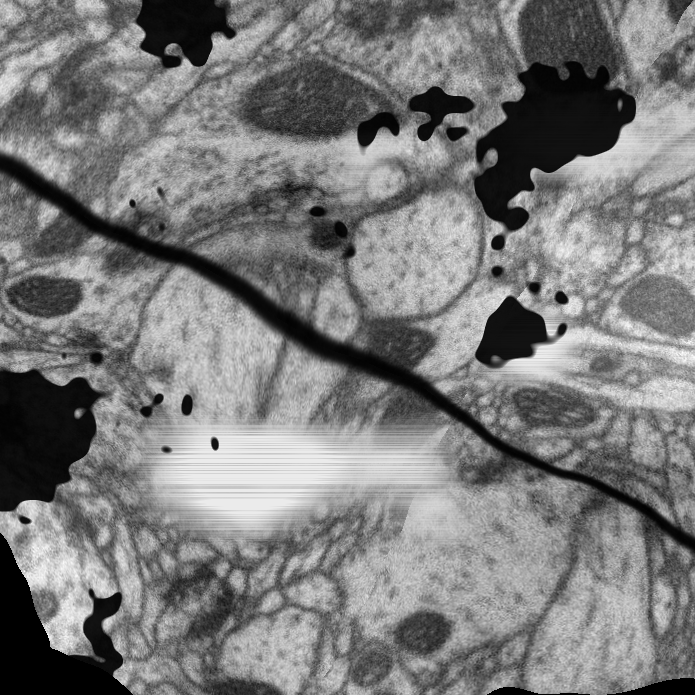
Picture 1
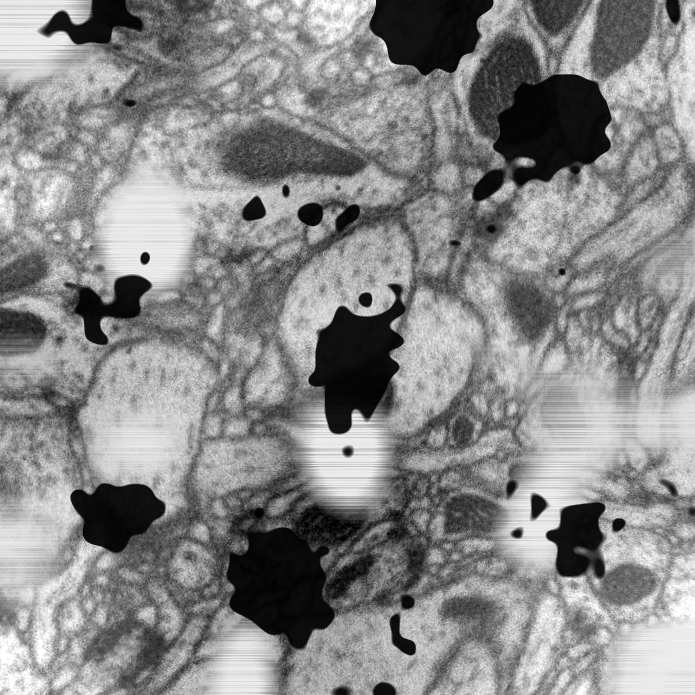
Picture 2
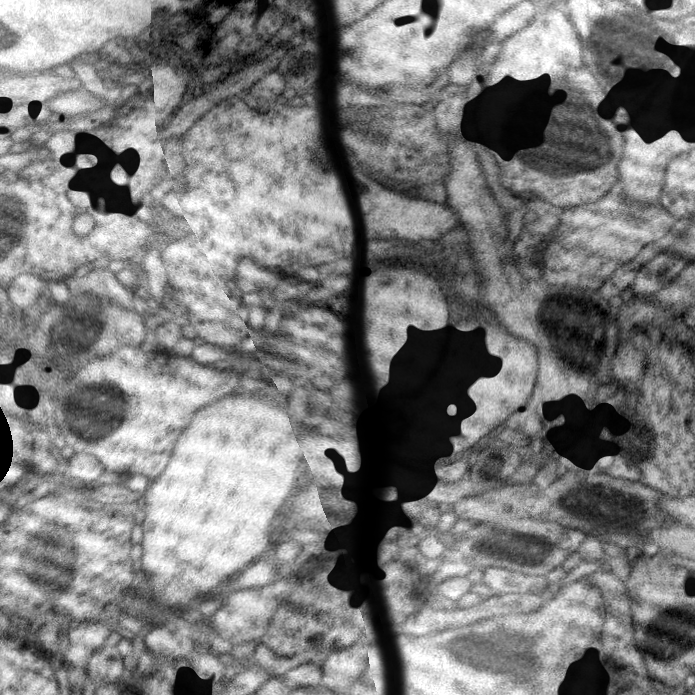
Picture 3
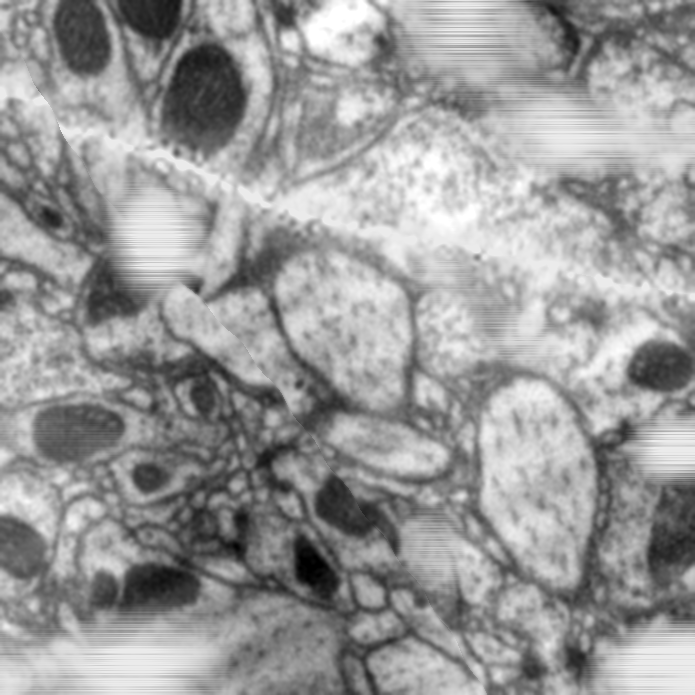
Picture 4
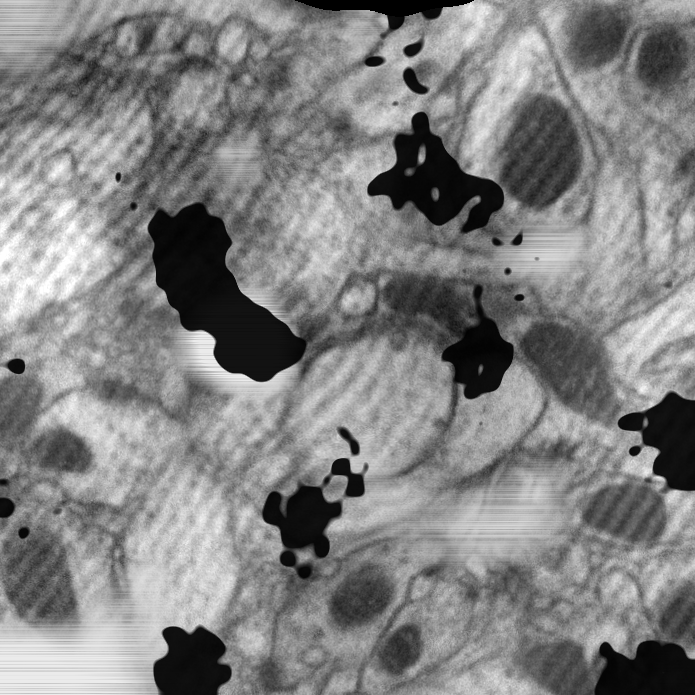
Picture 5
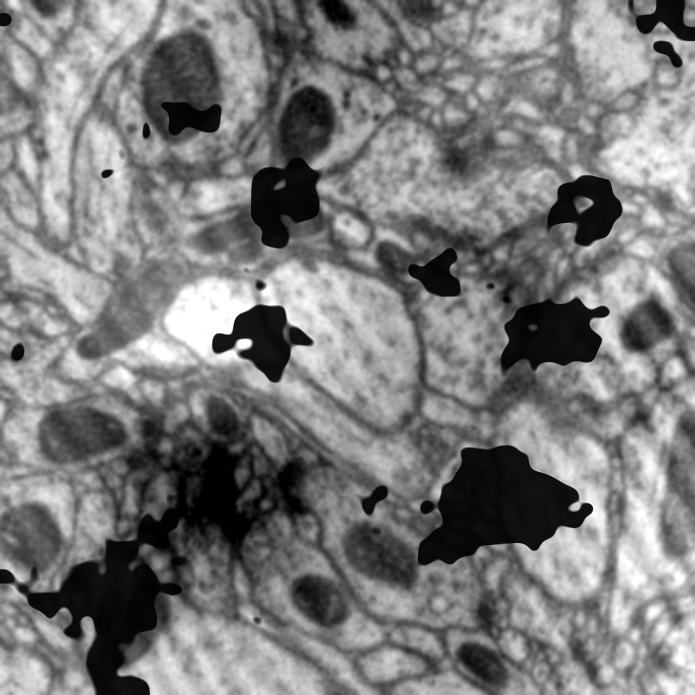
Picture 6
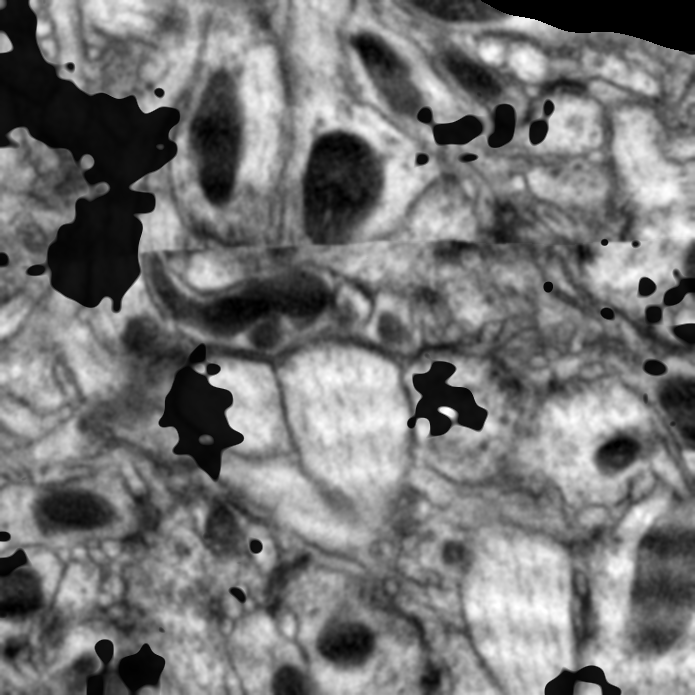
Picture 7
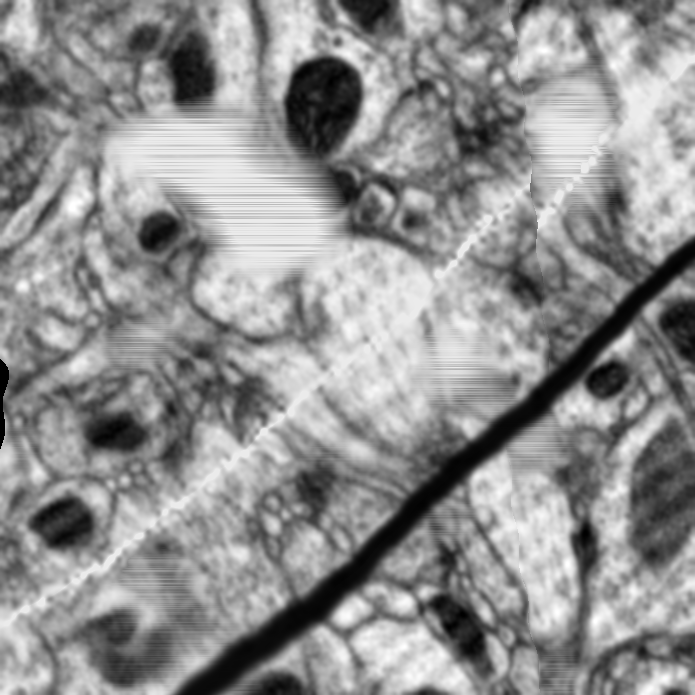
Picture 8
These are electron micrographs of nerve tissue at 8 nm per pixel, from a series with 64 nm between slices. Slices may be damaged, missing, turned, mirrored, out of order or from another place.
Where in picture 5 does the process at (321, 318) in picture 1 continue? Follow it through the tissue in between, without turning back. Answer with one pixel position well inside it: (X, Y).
(267, 471)

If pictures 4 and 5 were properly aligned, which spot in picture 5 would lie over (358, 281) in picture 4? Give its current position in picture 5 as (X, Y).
(366, 352)

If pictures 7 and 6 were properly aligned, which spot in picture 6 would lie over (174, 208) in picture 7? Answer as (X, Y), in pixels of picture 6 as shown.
(121, 146)

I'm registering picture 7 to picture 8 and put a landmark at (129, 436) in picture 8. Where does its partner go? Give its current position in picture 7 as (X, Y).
(89, 515)

